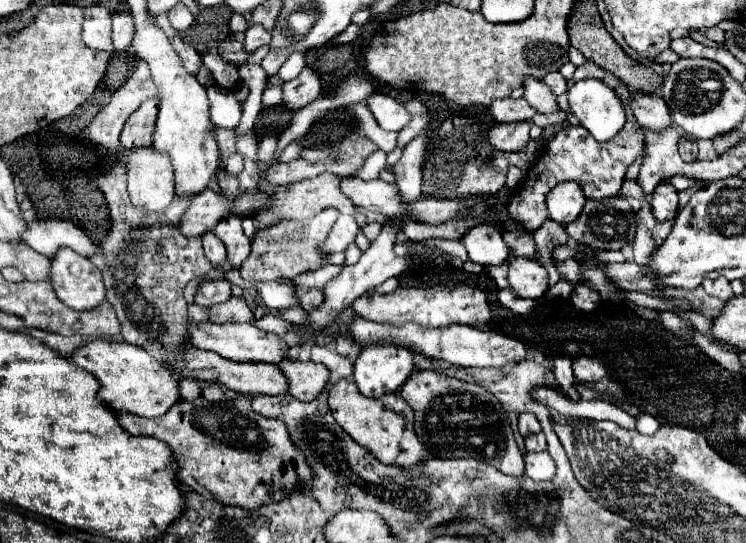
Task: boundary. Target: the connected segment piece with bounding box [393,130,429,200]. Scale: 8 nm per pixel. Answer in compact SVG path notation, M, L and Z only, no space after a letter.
M427 130L417 134L403 150L401 160L393 166L395 182L405 200L417 200L421 196L421 162L429 146Z

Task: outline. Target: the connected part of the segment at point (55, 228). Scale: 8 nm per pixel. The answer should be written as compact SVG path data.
M61 220L29 222L23 234L23 242L47 258L55 256L59 248L71 248L85 258L103 254L103 248L95 244L81 228L73 226L71 222L61 222Z

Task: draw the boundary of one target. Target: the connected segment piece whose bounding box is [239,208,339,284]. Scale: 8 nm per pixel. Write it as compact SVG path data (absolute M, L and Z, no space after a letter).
M325 208L323 212L315 214L311 220L287 220L287 222L281 222L281 224L275 224L267 230L259 230L259 240L253 240L253 242L259 242L259 246L253 246L249 258L245 260L245 264L241 266L241 278L245 278L247 282L251 284L257 284L257 282L271 282L271 280L293 280L297 274L303 274L303 272L313 272L313 270L319 270L323 268L325 260L329 258L329 254L321 252L321 244L327 240L329 236L329 230L333 228L335 220L339 216L339 210L337 208Z

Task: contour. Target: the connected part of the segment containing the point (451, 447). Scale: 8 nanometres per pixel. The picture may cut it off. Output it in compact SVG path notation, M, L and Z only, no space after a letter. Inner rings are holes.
M417 370L409 376L407 384L401 388L403 400L415 410L415 434L425 450L435 458L473 458L487 462L501 470L507 476L521 476L525 472L525 460L521 450L515 444L513 430L507 418L507 412L501 408L499 400L479 384L461 382L433 370Z

